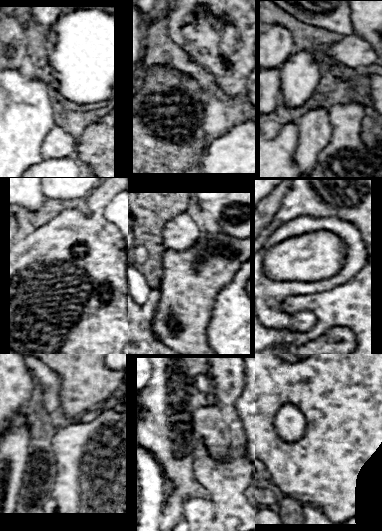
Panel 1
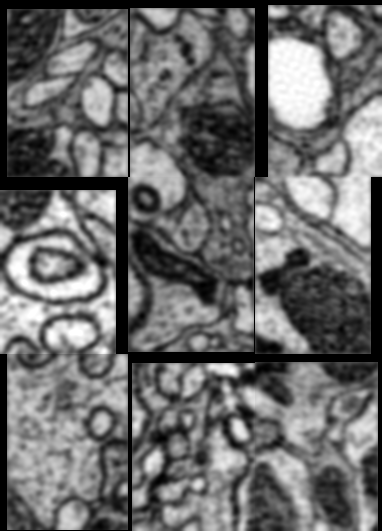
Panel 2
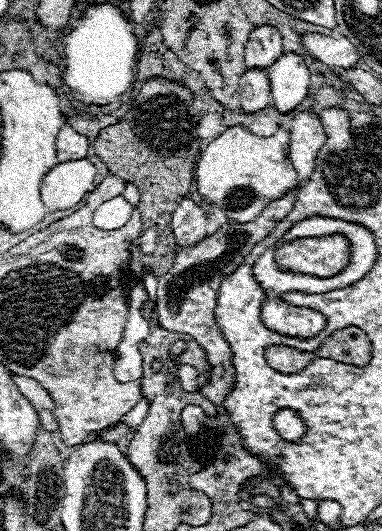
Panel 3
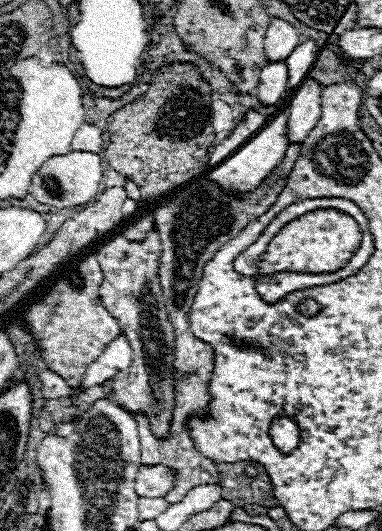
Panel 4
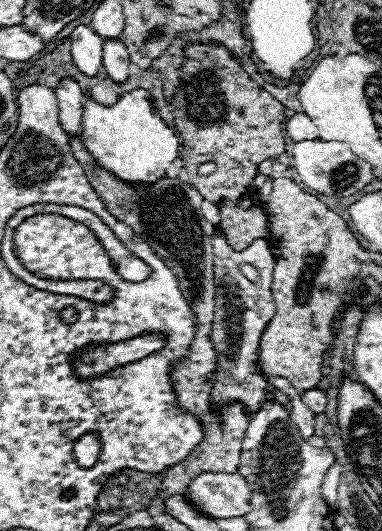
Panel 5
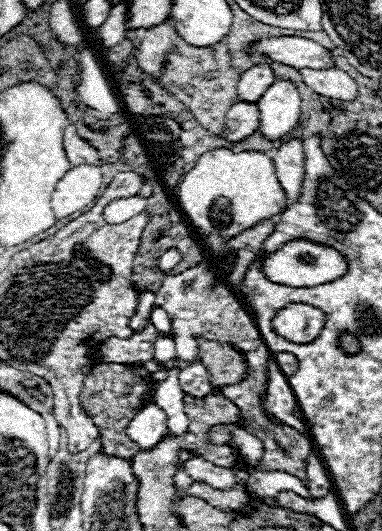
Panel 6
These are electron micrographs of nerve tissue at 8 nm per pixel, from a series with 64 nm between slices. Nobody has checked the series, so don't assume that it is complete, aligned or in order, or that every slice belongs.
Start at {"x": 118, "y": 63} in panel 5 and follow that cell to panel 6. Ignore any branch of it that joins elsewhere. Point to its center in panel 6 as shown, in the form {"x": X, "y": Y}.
{"x": 242, "y": 121}

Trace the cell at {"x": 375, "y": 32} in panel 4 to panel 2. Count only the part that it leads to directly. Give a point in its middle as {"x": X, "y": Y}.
{"x": 72, "y": 60}

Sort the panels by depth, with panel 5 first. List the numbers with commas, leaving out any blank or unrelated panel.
5, 4, 1, 3, 2, 6

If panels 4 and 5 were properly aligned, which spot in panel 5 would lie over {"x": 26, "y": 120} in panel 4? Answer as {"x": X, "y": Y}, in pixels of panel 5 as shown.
{"x": 364, "y": 117}

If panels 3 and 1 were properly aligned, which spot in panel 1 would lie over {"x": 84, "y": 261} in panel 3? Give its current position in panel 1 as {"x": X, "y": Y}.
{"x": 91, "y": 259}

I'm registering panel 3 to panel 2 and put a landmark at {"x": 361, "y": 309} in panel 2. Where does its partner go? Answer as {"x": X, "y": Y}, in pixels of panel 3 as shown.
{"x": 1, "y": 300}

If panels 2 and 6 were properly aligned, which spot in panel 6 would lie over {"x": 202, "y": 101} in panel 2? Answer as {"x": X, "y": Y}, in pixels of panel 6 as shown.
{"x": 158, "y": 102}

